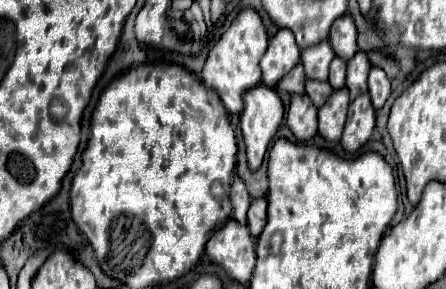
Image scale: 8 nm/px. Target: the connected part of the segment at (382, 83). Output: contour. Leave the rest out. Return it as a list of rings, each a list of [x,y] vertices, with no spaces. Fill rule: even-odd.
[[[378,66],[372,68],[370,72],[370,78],[368,78],[368,92],[372,96],[372,104],[376,110],[380,110],[384,106],[384,102],[388,100],[390,96],[390,78],[386,76],[386,72]]]

